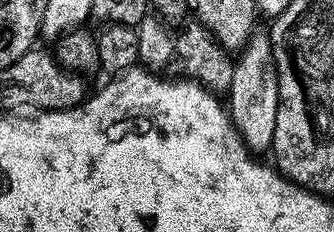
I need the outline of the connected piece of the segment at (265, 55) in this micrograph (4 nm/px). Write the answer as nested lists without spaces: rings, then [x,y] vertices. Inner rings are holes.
[[[256,31],[238,53],[233,70],[233,86],[225,100],[235,129],[247,147],[256,154],[266,153],[273,142],[273,130],[277,130],[277,106],[279,105],[279,75],[273,56],[271,37],[266,31]]]

